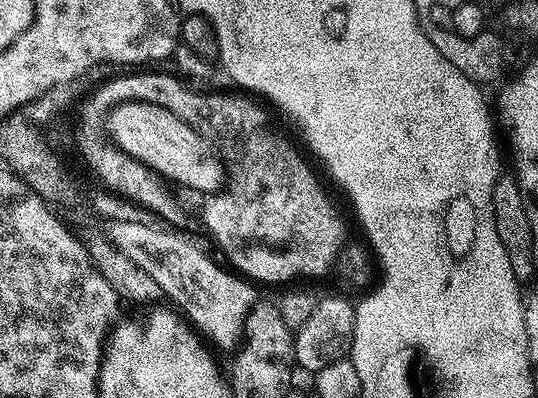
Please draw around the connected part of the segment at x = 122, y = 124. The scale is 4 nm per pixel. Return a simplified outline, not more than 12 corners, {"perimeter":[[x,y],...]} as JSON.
{"perimeter":[[119,105],[107,131],[172,186],[224,188],[223,161],[165,107]]}

